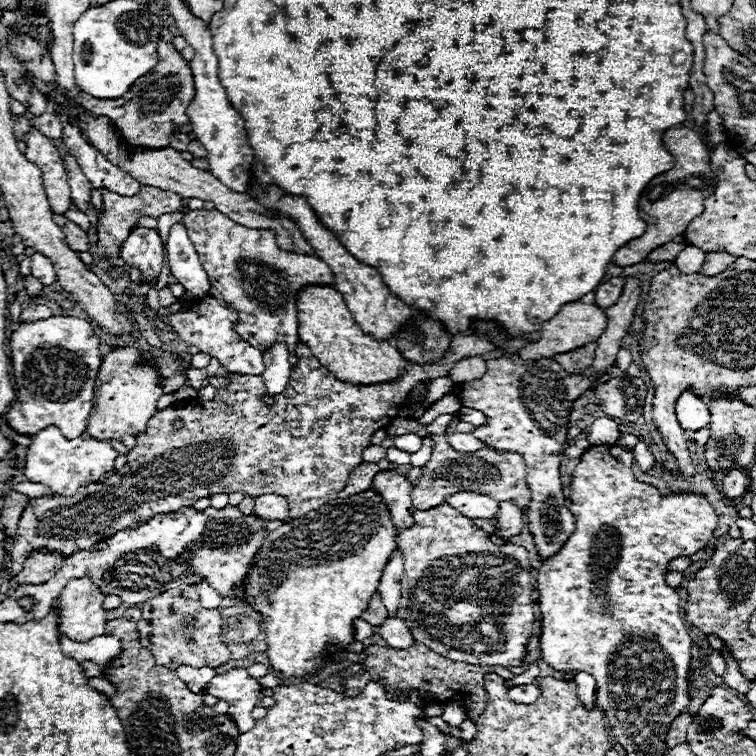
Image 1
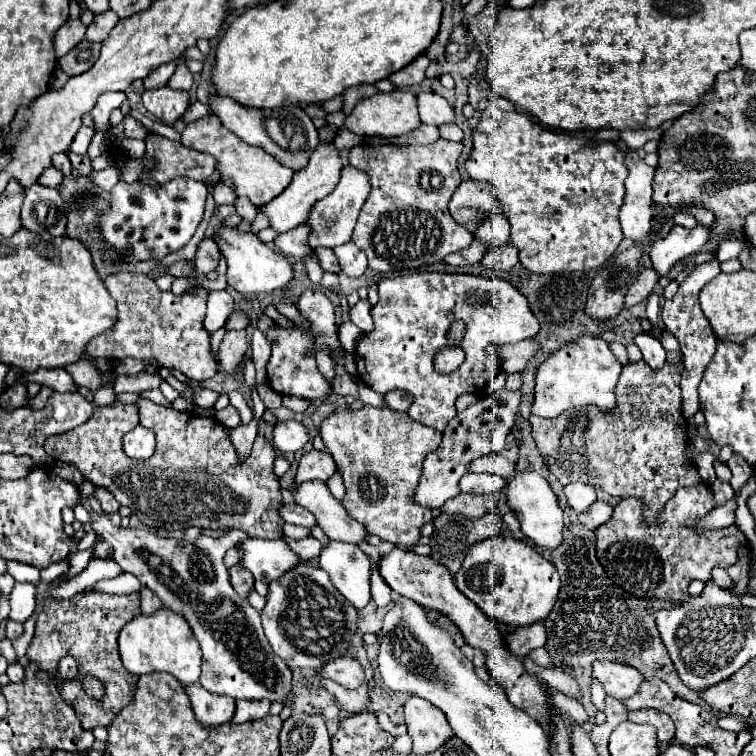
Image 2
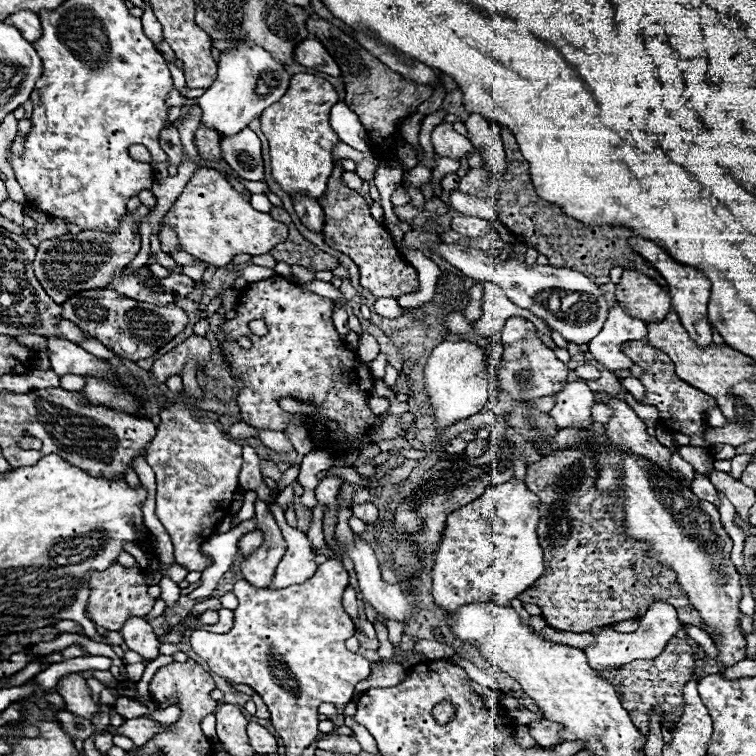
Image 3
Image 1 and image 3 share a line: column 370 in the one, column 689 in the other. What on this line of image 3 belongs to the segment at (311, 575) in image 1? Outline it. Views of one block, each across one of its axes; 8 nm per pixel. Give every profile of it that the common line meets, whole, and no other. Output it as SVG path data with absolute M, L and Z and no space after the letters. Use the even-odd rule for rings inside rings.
M614 446L612 452L598 452L598 482L600 492L610 492L626 500L624 526L636 540L648 540L650 554L662 564L670 566L678 574L682 590L690 596L690 602L704 618L704 624L720 632L720 644L716 644L720 656L718 664L724 668L734 666L746 658L746 638L740 632L740 574L730 562L732 540L720 524L718 508L706 500L700 500L684 484L668 476L650 460L632 456ZM622 460L622 474L618 474L618 462ZM618 480L622 480L618 484Z

